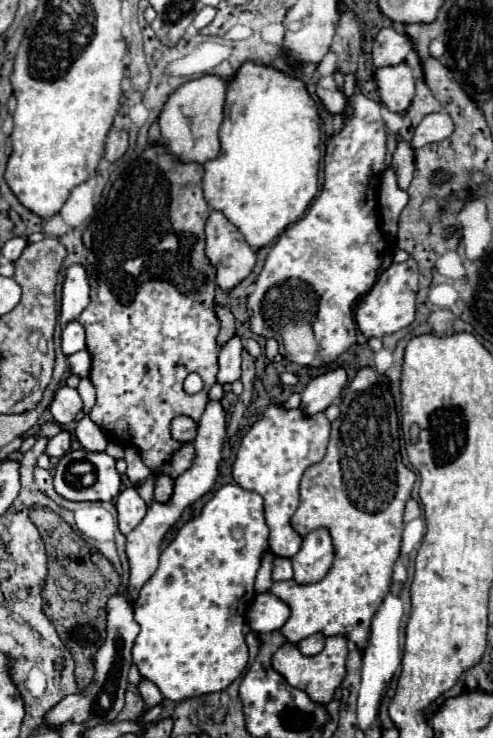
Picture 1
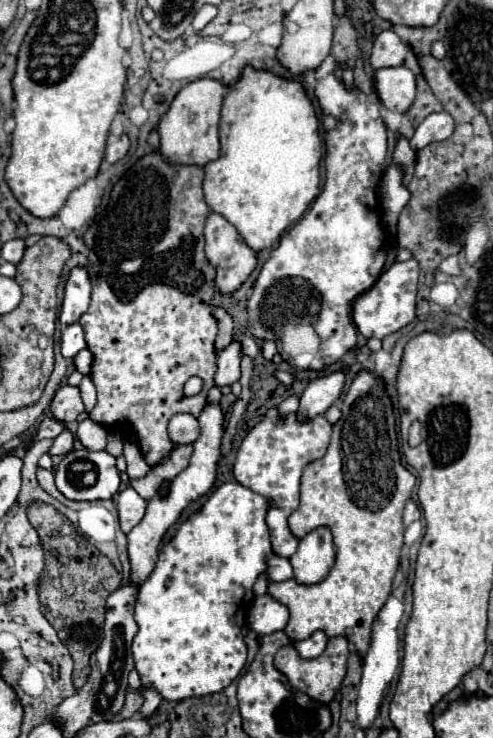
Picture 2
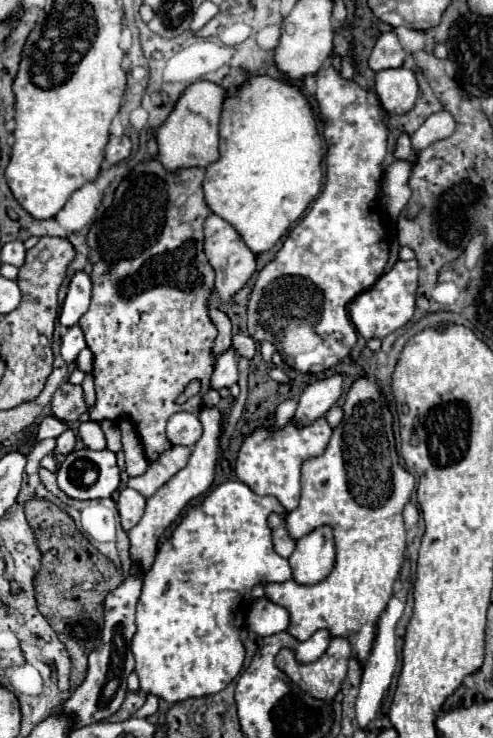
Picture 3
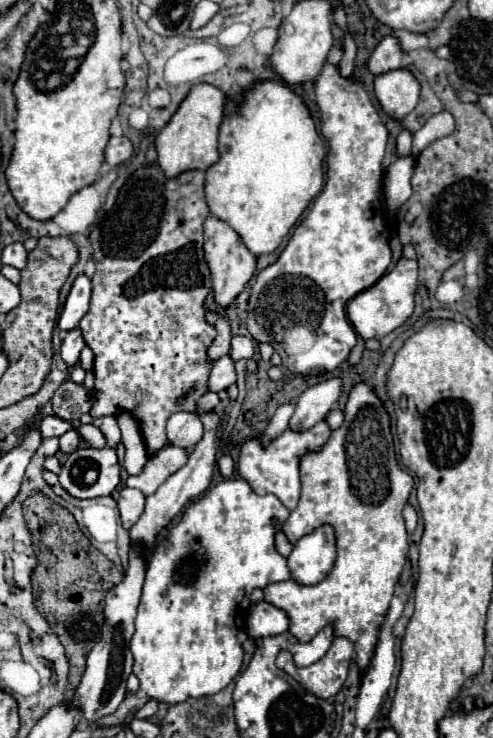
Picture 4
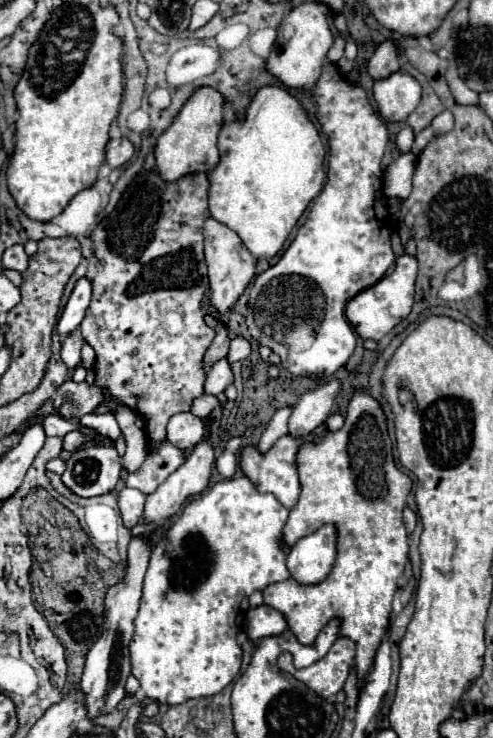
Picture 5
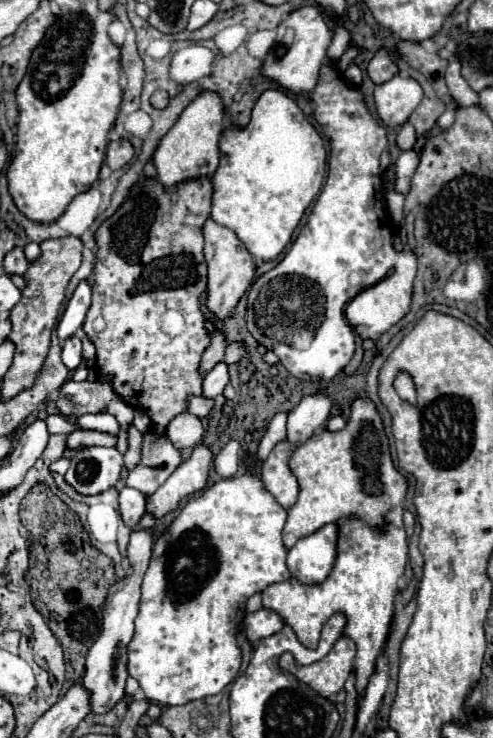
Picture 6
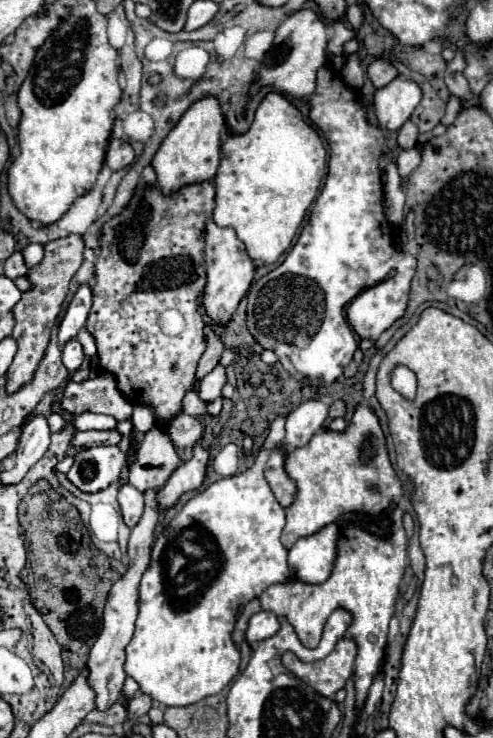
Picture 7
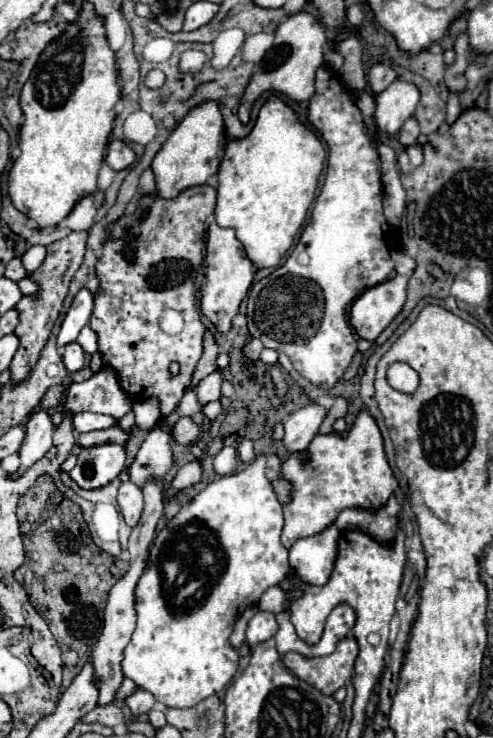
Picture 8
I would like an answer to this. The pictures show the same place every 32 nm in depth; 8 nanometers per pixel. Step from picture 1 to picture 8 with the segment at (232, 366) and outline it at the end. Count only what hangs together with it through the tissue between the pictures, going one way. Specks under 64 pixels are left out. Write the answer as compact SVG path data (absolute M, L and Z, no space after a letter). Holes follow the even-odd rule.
M216 368L212 374L208 374L204 380L200 380L200 384L196 386L196 394L200 404L208 404L212 400L220 398L220 386L224 382L224 374L220 368Z

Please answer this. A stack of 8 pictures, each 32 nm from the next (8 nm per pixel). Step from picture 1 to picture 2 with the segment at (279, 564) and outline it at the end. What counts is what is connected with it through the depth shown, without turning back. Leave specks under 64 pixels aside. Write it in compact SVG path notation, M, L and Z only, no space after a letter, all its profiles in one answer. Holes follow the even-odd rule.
M228 482L228 484L222 484L220 488L216 488L212 492L212 496L206 500L204 508L196 514L192 514L180 528L178 532L174 534L174 538L162 548L160 552L160 558L158 558L158 564L156 564L156 570L164 572L166 570L174 570L170 566L174 566L176 562L180 562L180 582L178 582L178 588L140 588L138 592L138 600L136 600L136 610L134 610L134 618L138 622L138 634L134 638L134 644L132 644L132 654L134 654L134 662L136 662L136 670L142 678L142 684L144 686L152 686L154 690L158 690L166 700L172 700L172 702L180 702L180 700L186 700L186 698L192 698L192 696L206 696L206 694L214 694L214 692L220 692L222 688L226 688L232 680L238 678L238 674L242 672L244 664L246 664L246 644L244 644L244 636L242 636L242 628L244 628L244 614L246 614L246 604L252 600L252 586L258 578L260 572L268 572L270 580L272 582L284 582L284 580L290 580L293 578L293 569L288 558L282 558L282 556L276 556L272 552L272 546L270 546L270 534L268 534L268 526L266 526L266 510L268 510L268 502L266 498L262 498L260 494L236 484L236 482ZM194 580L196 588L190 588L188 584Z

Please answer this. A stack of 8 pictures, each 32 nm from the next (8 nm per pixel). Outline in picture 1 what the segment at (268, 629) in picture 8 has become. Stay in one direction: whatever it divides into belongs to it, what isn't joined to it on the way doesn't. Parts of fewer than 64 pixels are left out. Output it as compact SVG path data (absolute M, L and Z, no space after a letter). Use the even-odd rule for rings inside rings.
M272 592L256 594L250 610L248 610L248 624L254 632L274 632L278 630L290 616L290 608L278 600Z

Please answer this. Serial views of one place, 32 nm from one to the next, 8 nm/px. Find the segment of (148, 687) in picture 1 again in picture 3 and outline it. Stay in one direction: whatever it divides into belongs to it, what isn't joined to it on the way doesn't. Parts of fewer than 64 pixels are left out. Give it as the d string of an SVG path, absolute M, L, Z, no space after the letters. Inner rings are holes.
M148 694L148 696L146 696L144 706L142 706L134 716L138 716L138 718L148 718L148 716L152 716L152 714L158 710L158 702L160 702L160 698L158 698L158 696Z

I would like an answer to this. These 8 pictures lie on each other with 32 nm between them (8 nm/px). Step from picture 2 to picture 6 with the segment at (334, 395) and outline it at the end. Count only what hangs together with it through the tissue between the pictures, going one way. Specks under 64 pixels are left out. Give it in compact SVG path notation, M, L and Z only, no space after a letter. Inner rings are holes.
M328 390L304 396L288 416L288 440L298 446L312 438L312 434L326 424L332 404L334 402Z

